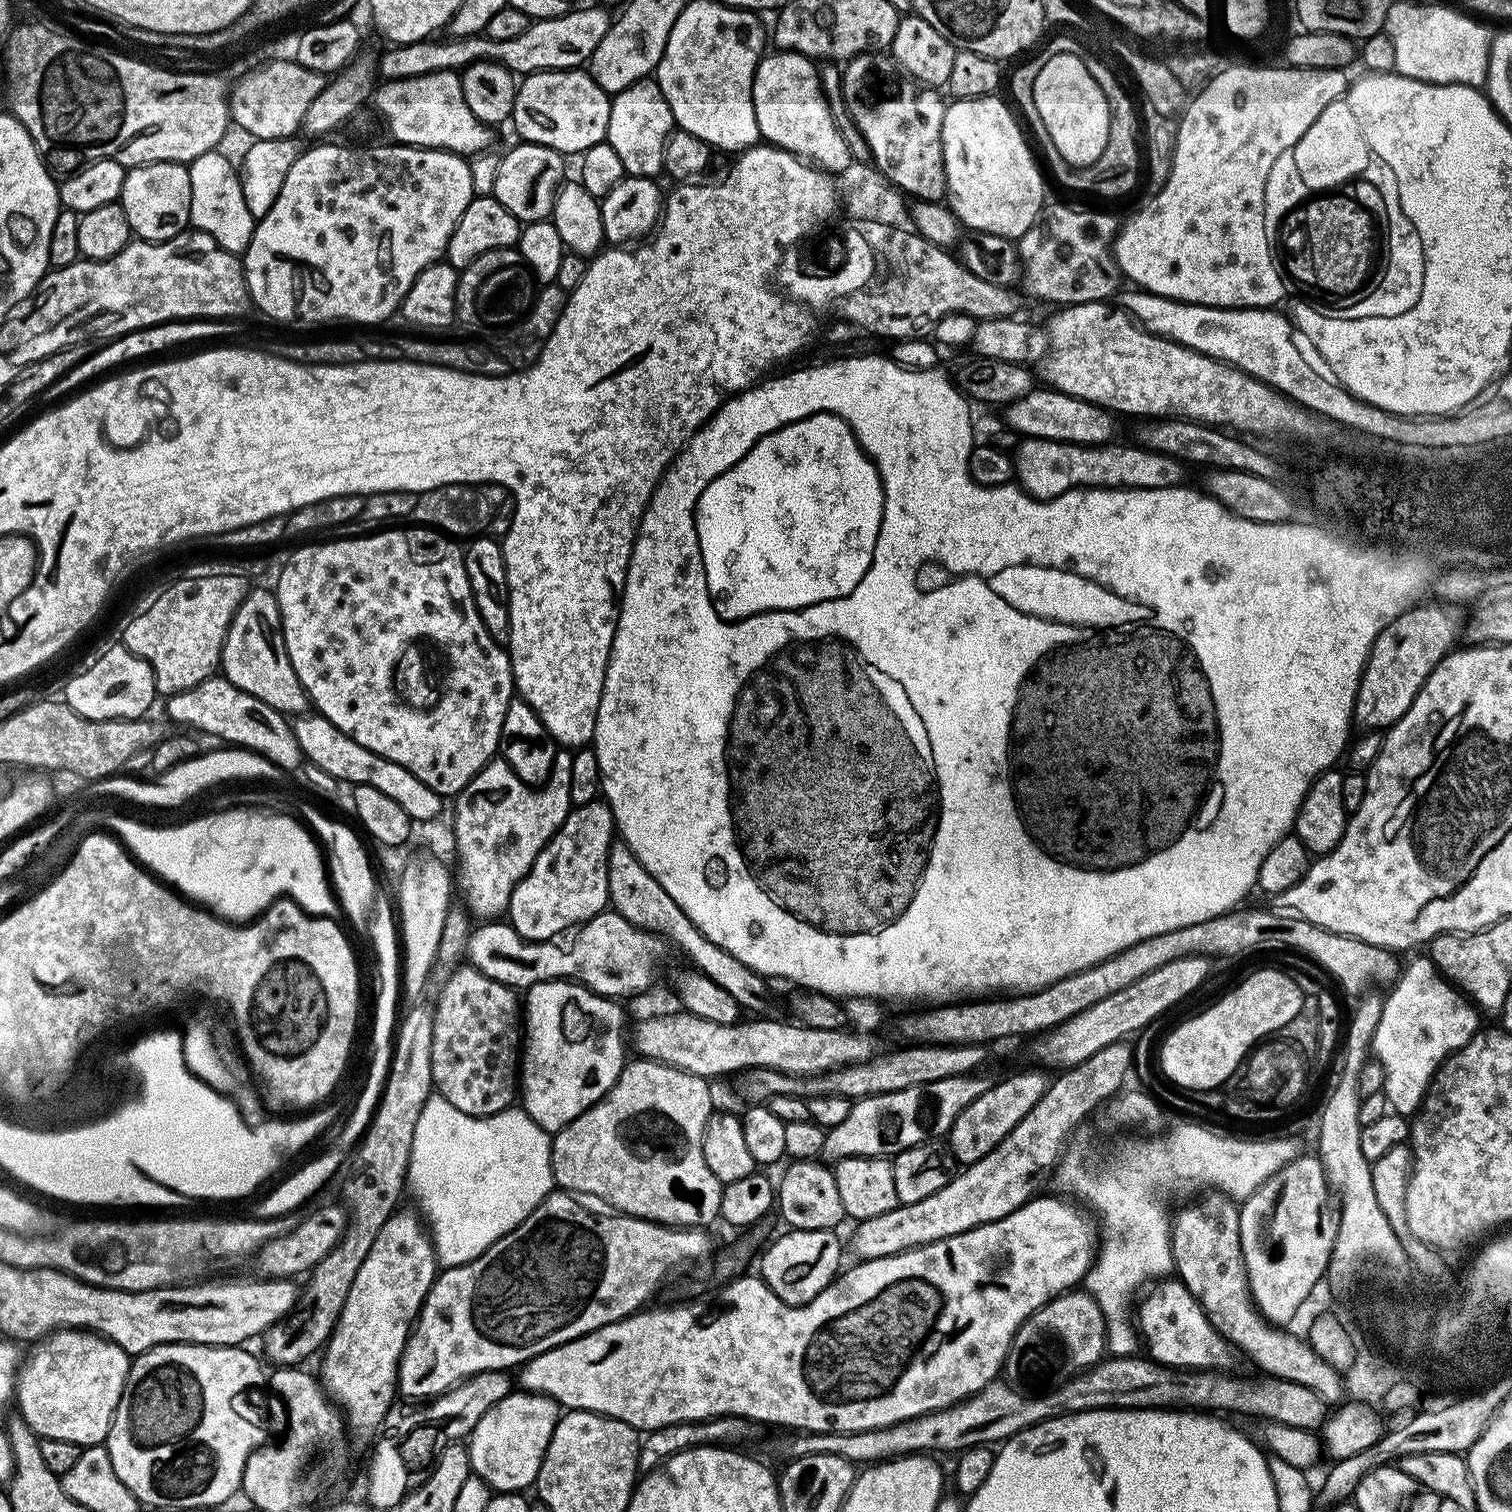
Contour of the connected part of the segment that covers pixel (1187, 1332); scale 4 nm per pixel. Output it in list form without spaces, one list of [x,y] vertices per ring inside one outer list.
[[[1160,1278],[1151,1285],[1152,1289],[1141,1295],[1140,1300],[1140,1320],[1138,1316],[1138,1332],[1142,1337],[1143,1347],[1148,1348],[1147,1355],[1155,1360],[1157,1364],[1164,1364],[1167,1368],[1178,1368],[1181,1370],[1224,1370],[1229,1366],[1233,1349],[1228,1341],[1218,1334],[1218,1330],[1214,1330],[1214,1326],[1210,1326],[1210,1322],[1206,1318],[1206,1314],[1202,1310],[1202,1306],[1198,1306],[1198,1302],[1190,1294],[1190,1290],[1186,1290],[1186,1286],[1178,1278]]]

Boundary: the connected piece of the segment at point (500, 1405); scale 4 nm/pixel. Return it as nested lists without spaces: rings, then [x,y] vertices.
[[[513,1390],[506,1398],[502,1398],[474,1426],[467,1437],[468,1457],[475,1475],[483,1478],[493,1493],[523,1493],[523,1488],[531,1489],[538,1478],[538,1470],[542,1466],[542,1458],[550,1446],[550,1438],[554,1434],[554,1426],[559,1422],[562,1409],[555,1400]]]

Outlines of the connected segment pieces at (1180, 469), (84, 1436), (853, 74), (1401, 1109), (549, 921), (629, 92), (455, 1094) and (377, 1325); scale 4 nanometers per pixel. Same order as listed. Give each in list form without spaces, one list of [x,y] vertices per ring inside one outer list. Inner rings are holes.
[[[1024,438],[1019,441],[1020,449],[1014,452],[1016,462],[1015,479],[1019,487],[1037,500],[1053,500],[1055,496],[1066,494],[1072,488],[1179,488],[1185,483],[1185,461],[1174,456],[1145,448],[1139,443],[1116,444],[1064,444],[1061,440],[1034,440]]]
[[[57,1330],[44,1337],[35,1345],[36,1348],[32,1353],[27,1353],[26,1359],[21,1363],[19,1372],[16,1373],[16,1395],[14,1397],[14,1404],[19,1415],[24,1417],[24,1420],[32,1431],[41,1438],[62,1438],[62,1442],[74,1442],[81,1446],[89,1444],[104,1444],[108,1438],[108,1431],[112,1425],[114,1418],[114,1410],[118,1406],[118,1402],[122,1398],[122,1390],[126,1386],[126,1378],[128,1377],[128,1365],[130,1363],[129,1353],[121,1350],[121,1348],[110,1342],[105,1336],[98,1336],[94,1332],[87,1330]]]
[[[879,51],[861,52],[842,68],[842,97],[848,105],[853,122],[865,136],[871,163],[889,185],[916,200],[940,202],[945,199],[948,190],[942,158],[942,118],[946,104],[945,101],[940,101],[940,95],[937,89],[919,84],[911,76],[901,72],[891,55],[881,54]]]
[[[1428,956],[1416,958],[1409,965],[1406,964],[1390,991],[1392,992],[1389,996],[1383,999],[1382,1016],[1372,1035],[1370,1050],[1385,1072],[1382,1090],[1389,1107],[1395,1115],[1408,1118],[1420,1110],[1428,1087],[1441,1064],[1476,1036],[1482,1018],[1479,1009],[1458,988],[1441,976],[1438,967]]]
[[[597,798],[588,804],[578,804],[569,812],[562,826],[548,839],[548,844],[538,854],[534,866],[518,882],[508,899],[507,919],[512,928],[526,940],[546,940],[553,935],[555,928],[564,928],[567,924],[579,926],[594,918],[609,907],[608,902],[608,851],[614,843],[616,820],[603,799]]]
[[[652,78],[639,80],[626,86],[626,90],[615,93],[611,102],[606,142],[614,146],[625,173],[629,176],[659,177],[664,172],[664,142],[674,131],[670,102],[666,102],[660,85]]]
[[[468,966],[457,967],[456,971],[439,985],[440,993],[434,999],[432,1018],[434,1022],[434,1032],[432,1034],[432,1087],[450,1106],[462,1110],[462,1114],[471,1116],[493,1116],[504,1108],[513,1107],[518,1096],[518,1065],[522,1059],[518,1049],[522,1044],[522,1004],[517,993],[513,989],[507,988],[502,982],[494,982],[494,978],[486,978],[478,969]]]
[[[415,1211],[412,1212],[393,1212],[382,1230],[378,1230],[378,1238],[374,1238],[370,1254],[366,1254],[362,1266],[358,1266],[358,1274],[354,1274],[354,1282],[350,1282],[350,1294],[346,1294],[346,1302],[319,1357],[318,1379],[325,1393],[342,1409],[349,1429],[379,1429],[388,1413],[393,1411],[392,1399],[398,1396],[396,1371],[400,1356],[404,1353],[404,1344],[420,1314],[426,1294],[438,1275],[436,1250],[432,1247],[429,1233],[421,1217]]]

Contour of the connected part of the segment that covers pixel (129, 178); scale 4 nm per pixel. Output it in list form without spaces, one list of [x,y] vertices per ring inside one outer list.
[[[172,160],[140,164],[125,171],[118,203],[126,210],[133,233],[141,240],[169,240],[189,227],[191,188],[189,169]]]

